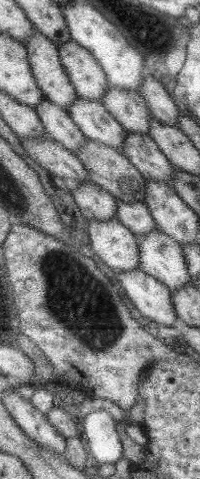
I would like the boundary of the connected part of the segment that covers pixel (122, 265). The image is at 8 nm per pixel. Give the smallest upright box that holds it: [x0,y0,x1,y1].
[87,219,138,272]

